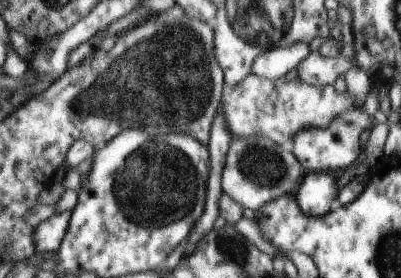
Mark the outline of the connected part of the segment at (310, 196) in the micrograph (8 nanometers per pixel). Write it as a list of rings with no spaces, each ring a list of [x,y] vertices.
[[[316,171],[304,174],[295,194],[297,205],[304,215],[322,217],[328,213],[338,193],[337,176]]]

